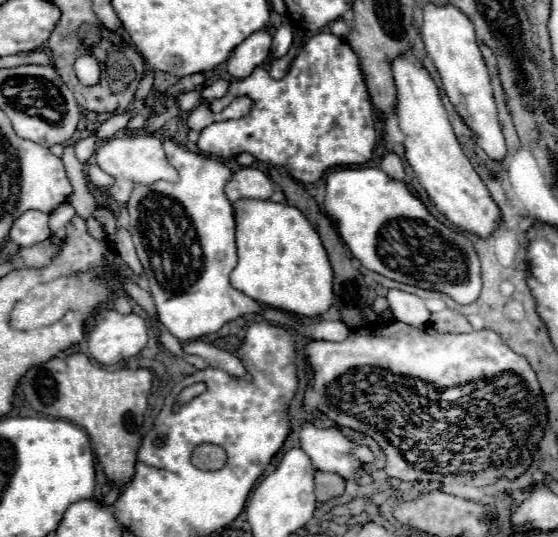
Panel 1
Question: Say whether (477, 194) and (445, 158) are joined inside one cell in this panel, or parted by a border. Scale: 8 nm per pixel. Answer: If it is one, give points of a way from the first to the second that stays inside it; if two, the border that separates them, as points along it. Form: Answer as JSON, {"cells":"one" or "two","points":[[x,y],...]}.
{"cells":"one","points":[[476,194]]}

